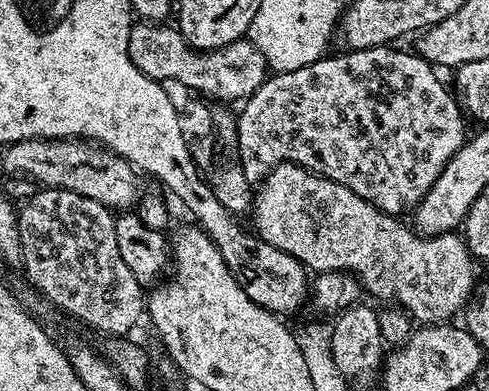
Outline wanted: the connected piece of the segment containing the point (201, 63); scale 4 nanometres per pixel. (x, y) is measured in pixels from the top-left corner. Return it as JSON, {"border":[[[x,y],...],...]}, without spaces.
{"border":[[[138,21],[129,29],[129,55],[135,68],[148,78],[198,90],[209,98],[217,98],[213,100],[221,104],[250,98],[267,77],[265,57],[248,40],[232,42],[218,50],[195,50],[186,44],[180,30],[151,21]]]}

